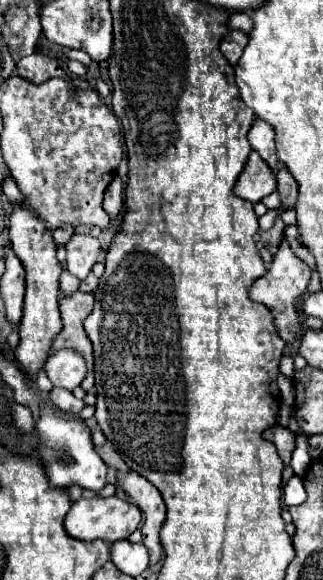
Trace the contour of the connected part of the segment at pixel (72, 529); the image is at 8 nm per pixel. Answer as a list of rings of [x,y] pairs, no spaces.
[[[92,497],[92,499],[78,499],[76,503],[72,503],[66,519],[64,519],[64,529],[70,537],[80,539],[80,541],[94,541],[94,539],[102,539],[106,543],[116,543],[120,539],[128,539],[130,533],[134,533],[140,527],[142,521],[142,513],[136,505],[114,497]]]

